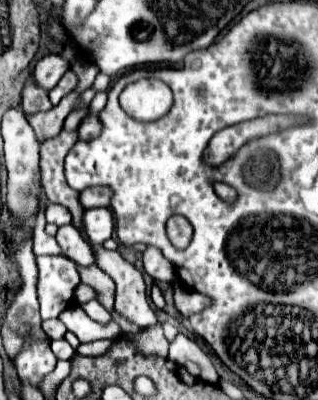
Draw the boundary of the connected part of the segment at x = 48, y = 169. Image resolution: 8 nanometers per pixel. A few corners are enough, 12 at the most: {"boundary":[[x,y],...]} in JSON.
{"boundary":[[77,132],[41,144],[41,182],[49,202],[69,208],[81,228],[79,192],[63,176]]}

